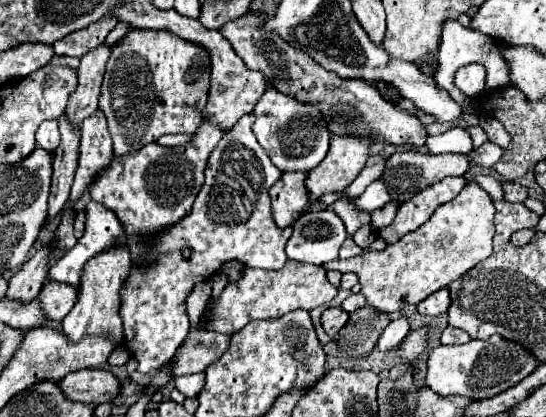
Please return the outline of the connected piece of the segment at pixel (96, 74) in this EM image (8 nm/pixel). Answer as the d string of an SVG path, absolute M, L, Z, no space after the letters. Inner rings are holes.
M100 44L92 50L88 50L82 60L78 72L78 88L68 100L66 116L72 124L80 124L84 118L88 118L98 108L98 94L102 84L102 72L110 58L110 46Z

